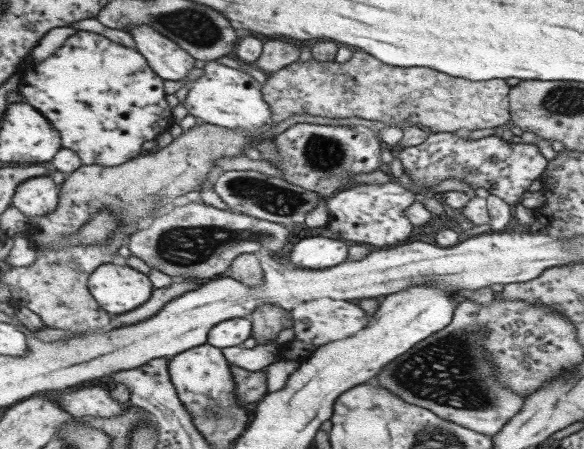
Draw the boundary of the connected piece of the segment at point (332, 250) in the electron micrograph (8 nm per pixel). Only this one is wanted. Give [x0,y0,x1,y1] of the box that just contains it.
[290,232,349,269]

